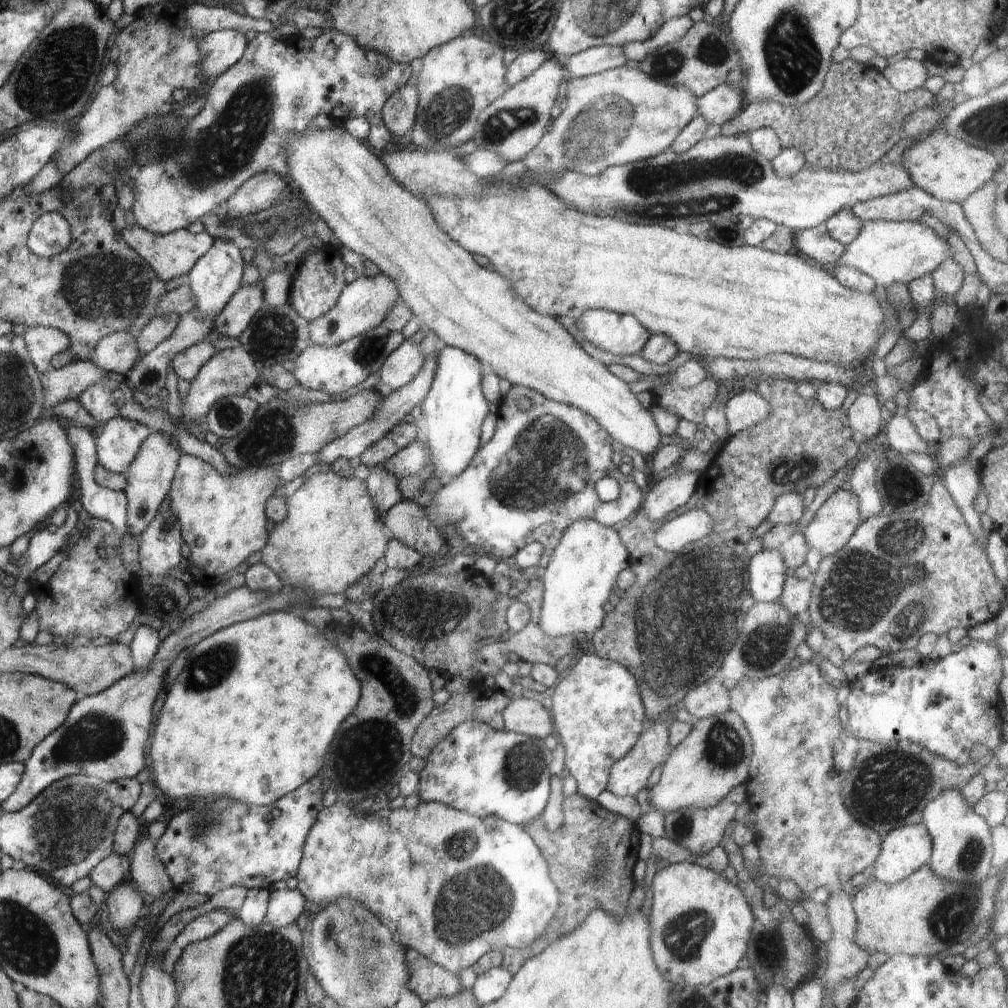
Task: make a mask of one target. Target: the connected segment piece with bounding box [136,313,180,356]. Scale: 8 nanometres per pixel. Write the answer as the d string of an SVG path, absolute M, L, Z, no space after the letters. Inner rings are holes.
M162 314L154 317L136 337L139 353L145 355L153 351L163 340L166 340L177 327L180 318L177 314Z

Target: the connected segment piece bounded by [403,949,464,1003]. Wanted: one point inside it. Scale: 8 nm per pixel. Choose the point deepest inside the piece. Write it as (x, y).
(428, 980)

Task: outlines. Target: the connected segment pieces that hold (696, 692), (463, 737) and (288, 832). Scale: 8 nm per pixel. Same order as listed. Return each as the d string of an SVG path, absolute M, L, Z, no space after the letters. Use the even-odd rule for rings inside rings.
M714 677L690 689L683 696L681 706L688 710L694 721L719 715L731 710L729 690Z
M468 720L455 726L450 734L441 740L437 746L434 748L432 754L428 756L428 764L420 773L420 784L418 790L422 801L440 801L446 805L450 805L455 809L460 809L461 811L468 811L472 815L476 816L498 816L498 818L504 818L508 822L514 822L514 824L526 824L530 820L534 820L538 814L542 814L546 803L548 802L551 793L551 774L550 774L550 763L553 759L553 751L550 750L545 744L543 739L538 737L531 737L530 735L525 735L524 733L517 733L514 731L497 731L491 726L488 726L485 722Z
M316 775L296 790L264 806L247 805L226 796L206 796L200 800L194 798L190 808L178 812L171 818L164 834L155 844L156 854L166 867L174 890L214 897L219 890L229 886L244 886L248 890L268 889L275 882L297 876L306 837L323 808L324 791L324 782ZM274 808L280 810L280 817L273 821L266 820L266 815Z

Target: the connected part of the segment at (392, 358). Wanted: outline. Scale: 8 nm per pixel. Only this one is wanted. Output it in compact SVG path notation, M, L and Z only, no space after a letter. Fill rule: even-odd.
M404 340L392 354L389 354L378 371L381 378L379 387L388 392L400 390L420 372L425 358L419 345Z

